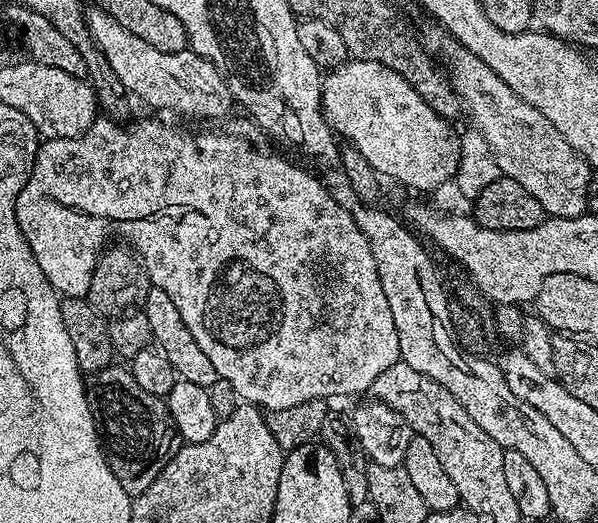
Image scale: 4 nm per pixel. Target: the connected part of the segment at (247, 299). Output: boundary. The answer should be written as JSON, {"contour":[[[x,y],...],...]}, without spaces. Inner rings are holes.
{"contour":[[[98,117],[78,137],[46,139],[36,151],[36,160],[26,185],[22,193],[18,193],[16,216],[22,237],[26,237],[26,245],[30,245],[34,261],[38,261],[52,288],[65,299],[85,298],[90,289],[98,249],[107,248],[110,243],[108,238],[117,235],[120,238],[117,240],[123,241],[139,255],[149,284],[162,289],[162,293],[167,293],[170,301],[174,301],[178,313],[182,313],[182,321],[186,321],[186,329],[190,329],[194,341],[198,341],[206,357],[210,357],[217,376],[230,381],[243,402],[254,403],[267,412],[301,405],[311,398],[332,401],[335,395],[371,392],[374,381],[378,381],[378,377],[382,377],[390,365],[400,362],[398,329],[394,329],[394,313],[390,313],[386,293],[382,293],[382,281],[378,277],[378,265],[374,265],[374,253],[370,253],[370,241],[362,237],[362,229],[358,229],[354,217],[350,217],[350,213],[342,209],[338,201],[334,201],[327,186],[282,156],[259,151],[254,144],[248,143],[252,141],[239,135],[219,135],[216,131],[200,131],[195,135],[192,131],[179,131],[156,119],[132,122],[121,125],[115,119]]]}

